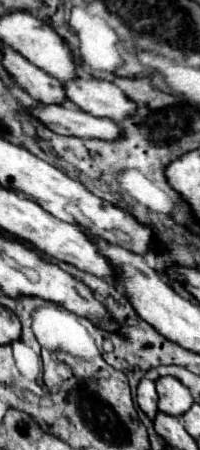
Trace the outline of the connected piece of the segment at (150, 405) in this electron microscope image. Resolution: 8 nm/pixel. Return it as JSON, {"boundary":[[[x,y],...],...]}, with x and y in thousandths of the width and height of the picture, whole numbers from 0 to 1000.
{"boundary":[[[705,842],[695,860],[685,860],[685,900],[745,931],[775,931],[795,909],[785,909],[785,869],[775,869],[765,847]]]}

